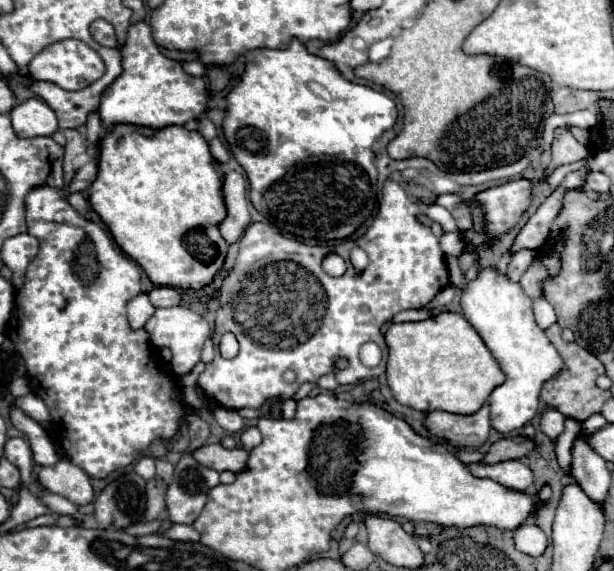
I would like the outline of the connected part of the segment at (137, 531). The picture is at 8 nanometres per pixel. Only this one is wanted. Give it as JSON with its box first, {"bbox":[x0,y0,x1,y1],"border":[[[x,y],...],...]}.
{"bbox":[123,521,159,537],"border":[[[139,521],[139,523],[133,523],[133,525],[125,527],[123,531],[127,531],[133,537],[141,537],[141,535],[149,535],[149,533],[153,533],[157,529],[159,529],[159,521],[153,521],[153,523],[141,523]]]}

